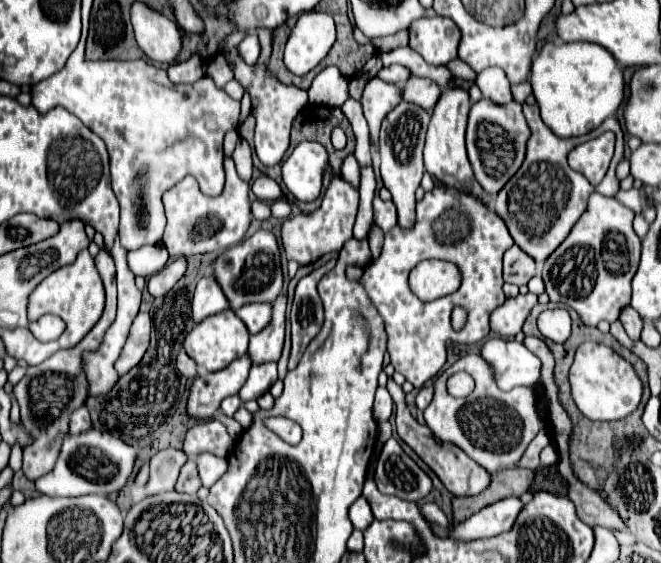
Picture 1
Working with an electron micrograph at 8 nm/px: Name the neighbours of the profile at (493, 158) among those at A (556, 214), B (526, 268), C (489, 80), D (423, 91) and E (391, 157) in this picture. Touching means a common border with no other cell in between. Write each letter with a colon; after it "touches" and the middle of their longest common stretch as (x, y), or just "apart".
A: touches (523, 159)
B: apart
C: touches (493, 101)
D: apart
E: apart

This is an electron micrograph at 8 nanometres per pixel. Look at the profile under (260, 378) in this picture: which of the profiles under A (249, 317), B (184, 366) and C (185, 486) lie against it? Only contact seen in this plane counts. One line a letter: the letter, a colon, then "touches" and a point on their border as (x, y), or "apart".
A: apart
B: apart
C: apart

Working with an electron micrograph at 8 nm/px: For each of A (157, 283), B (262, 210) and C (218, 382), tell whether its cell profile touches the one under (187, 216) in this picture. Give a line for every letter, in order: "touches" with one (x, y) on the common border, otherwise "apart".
A: touches (178, 256)
B: touches (250, 211)
C: apart

